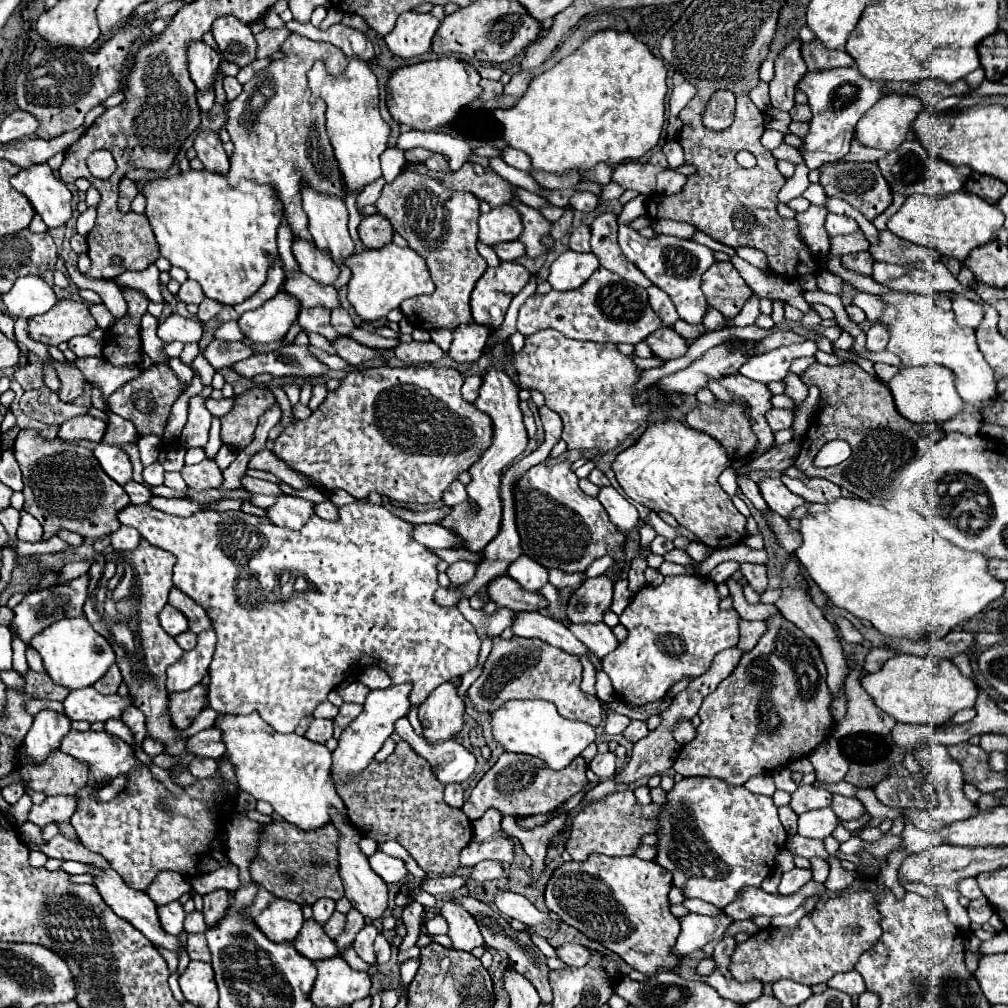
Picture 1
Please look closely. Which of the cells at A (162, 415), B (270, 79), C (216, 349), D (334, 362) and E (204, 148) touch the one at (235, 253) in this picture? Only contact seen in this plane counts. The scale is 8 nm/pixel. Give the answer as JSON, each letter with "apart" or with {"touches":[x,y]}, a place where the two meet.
{"A":"apart","B":{"touches":[259,183]},"C":"apart","D":"apart","E":{"touches":[214,173]}}

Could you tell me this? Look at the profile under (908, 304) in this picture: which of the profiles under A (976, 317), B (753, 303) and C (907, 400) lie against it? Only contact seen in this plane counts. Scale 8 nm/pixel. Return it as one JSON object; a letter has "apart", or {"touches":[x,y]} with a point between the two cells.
{"A":{"touches":[958,323]},"B":"apart","C":{"touches":[945,367]}}

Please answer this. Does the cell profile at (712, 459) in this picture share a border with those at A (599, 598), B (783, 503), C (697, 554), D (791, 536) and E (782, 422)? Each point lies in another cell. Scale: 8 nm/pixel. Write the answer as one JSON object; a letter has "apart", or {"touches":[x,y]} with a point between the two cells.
{"A":"apart","B":"apart","C":{"touches":[703,545]},"D":"apart","E":"apart"}

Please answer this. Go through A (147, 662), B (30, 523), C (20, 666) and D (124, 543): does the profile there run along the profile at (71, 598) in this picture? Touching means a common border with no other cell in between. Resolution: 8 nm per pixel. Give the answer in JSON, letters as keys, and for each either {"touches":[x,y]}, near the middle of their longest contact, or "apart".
{"A":{"touches":[86,593]},"B":"apart","C":{"touches":[21,640]},"D":"apart"}

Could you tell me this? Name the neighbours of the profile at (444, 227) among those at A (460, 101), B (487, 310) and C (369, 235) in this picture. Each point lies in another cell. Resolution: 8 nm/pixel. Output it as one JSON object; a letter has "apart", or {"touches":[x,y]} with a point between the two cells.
{"A":"apart","B":{"touches":[471,294]},"C":{"touches":[387,219]}}

